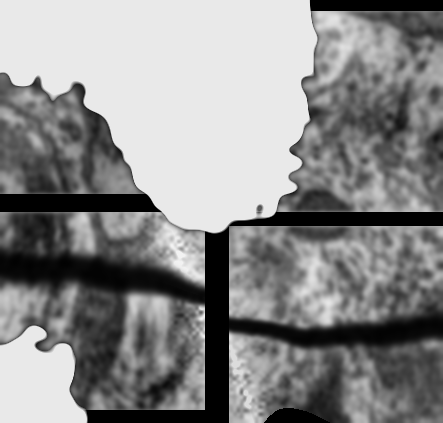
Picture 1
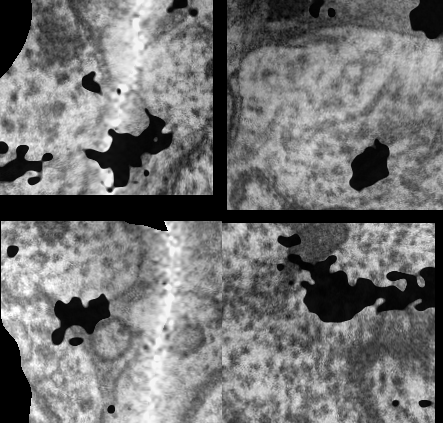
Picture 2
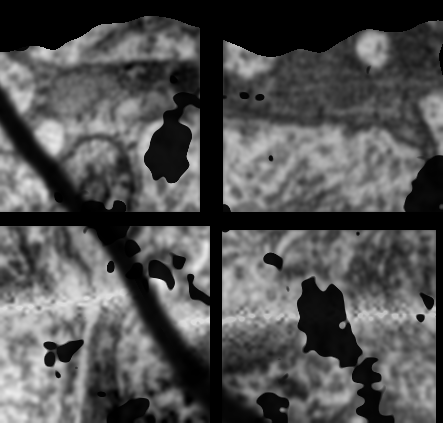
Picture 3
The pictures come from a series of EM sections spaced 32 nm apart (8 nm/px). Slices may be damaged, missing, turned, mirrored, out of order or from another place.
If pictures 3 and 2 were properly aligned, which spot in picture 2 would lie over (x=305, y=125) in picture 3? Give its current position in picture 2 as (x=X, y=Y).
(x=404, y=34)

